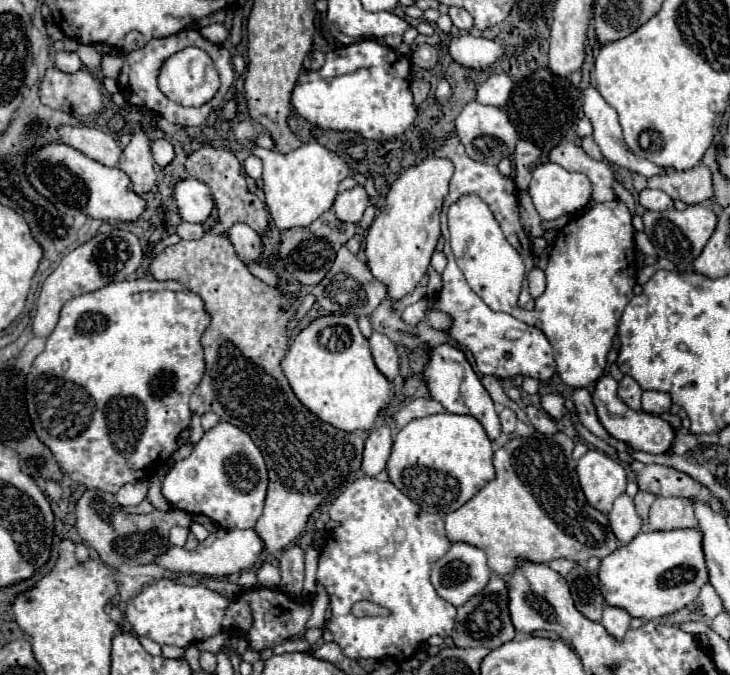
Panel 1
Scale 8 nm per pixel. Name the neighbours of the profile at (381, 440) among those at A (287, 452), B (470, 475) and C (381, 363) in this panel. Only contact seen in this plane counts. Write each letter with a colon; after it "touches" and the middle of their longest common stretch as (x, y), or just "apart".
A: touches (362, 452)
B: touches (390, 451)
C: apart

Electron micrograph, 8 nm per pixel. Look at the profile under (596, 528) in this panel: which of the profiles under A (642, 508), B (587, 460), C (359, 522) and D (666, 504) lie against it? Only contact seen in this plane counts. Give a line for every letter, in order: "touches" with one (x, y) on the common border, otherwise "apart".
A: apart
B: touches (583, 492)
C: touches (445, 531)
D: apart

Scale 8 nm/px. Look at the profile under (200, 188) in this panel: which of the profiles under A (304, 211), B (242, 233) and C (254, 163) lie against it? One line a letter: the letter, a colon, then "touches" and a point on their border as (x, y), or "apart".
A: apart
B: apart
C: apart

